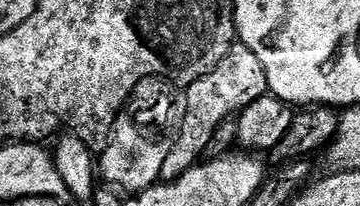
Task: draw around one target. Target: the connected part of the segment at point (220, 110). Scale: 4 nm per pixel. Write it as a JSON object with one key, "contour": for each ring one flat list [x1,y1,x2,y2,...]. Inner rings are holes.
{"contour":[[236,42,224,59,198,80,193,80,185,89,186,113,180,134,168,150,168,158,164,158,164,170,161,174,163,181,169,182,180,178,189,168,202,159,204,146,211,141,216,128,225,120,237,117,250,103,256,102,261,96,267,95,266,75,264,66,260,66,260,58,248,50,241,42]]}

